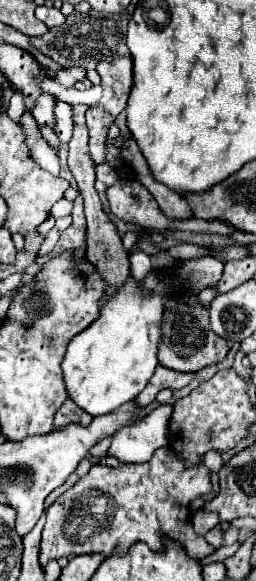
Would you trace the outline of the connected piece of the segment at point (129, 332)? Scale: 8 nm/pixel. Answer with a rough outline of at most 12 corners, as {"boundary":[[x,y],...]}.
{"boundary":[[223,262],[133,278],[63,358],[67,396],[103,416],[157,368],[163,302]]}

